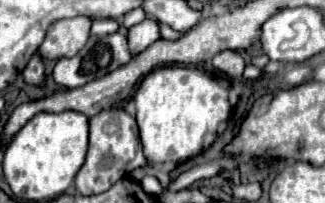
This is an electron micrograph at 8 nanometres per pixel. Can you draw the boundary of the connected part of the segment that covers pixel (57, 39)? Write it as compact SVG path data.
M65 18L49 26L45 40L37 48L37 56L47 60L59 60L75 56L89 38L91 20L89 18Z

